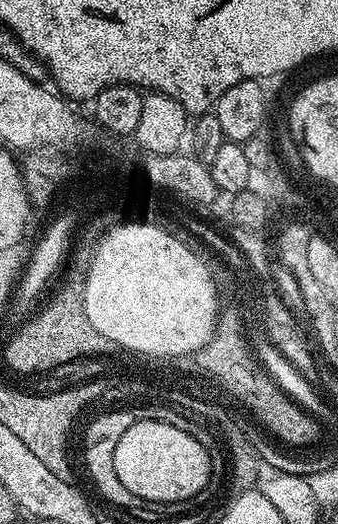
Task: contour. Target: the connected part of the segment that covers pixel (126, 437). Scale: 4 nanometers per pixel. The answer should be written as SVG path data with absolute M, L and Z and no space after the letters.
M136 421L117 440L117 448L113 452L113 468L117 468L117 480L133 492L133 496L141 496L141 500L149 500L153 504L183 503L190 498L199 498L202 490L206 488L207 481L213 478L211 473L211 458L201 443L193 438L187 431L175 427L168 422Z

